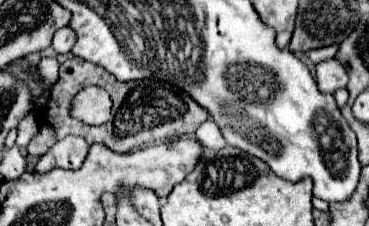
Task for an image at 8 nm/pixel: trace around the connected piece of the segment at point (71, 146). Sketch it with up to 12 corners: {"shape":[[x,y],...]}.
{"shape":[[83,137],[57,141],[37,163],[35,173],[53,167],[79,169],[87,157]]}

